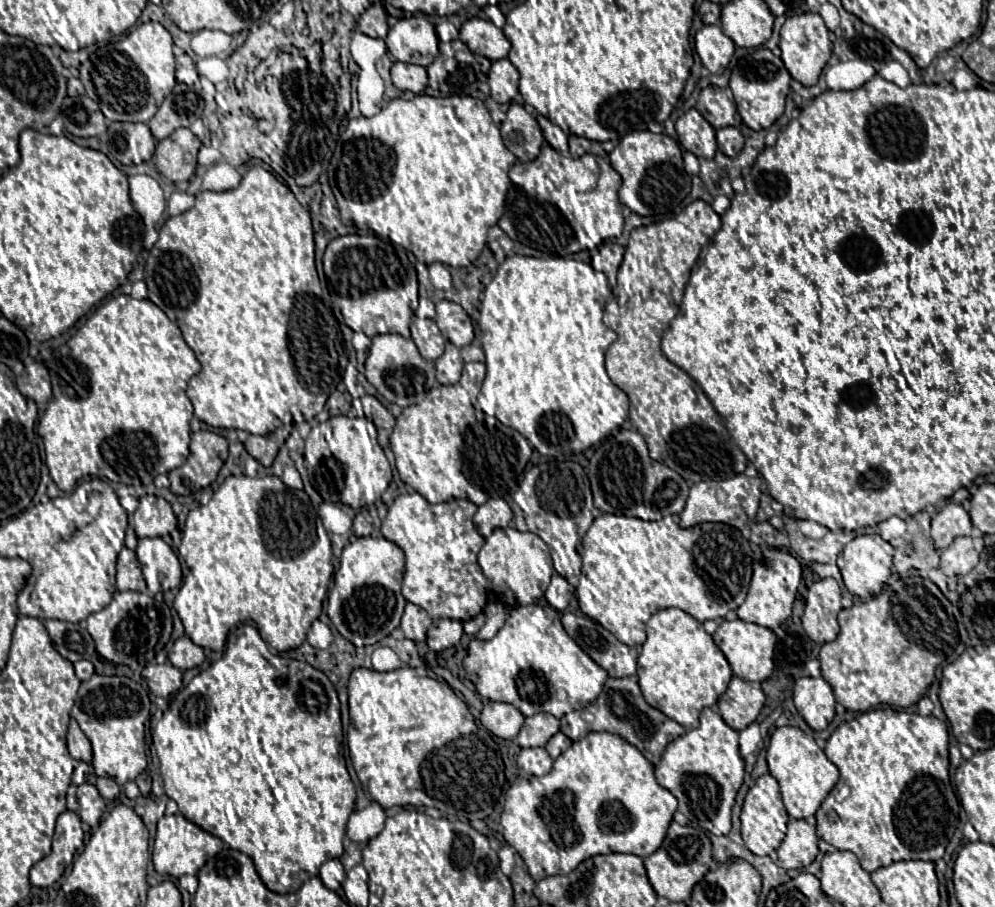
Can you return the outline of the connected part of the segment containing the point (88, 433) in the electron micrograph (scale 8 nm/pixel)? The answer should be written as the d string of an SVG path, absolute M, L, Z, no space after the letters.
M119 294L111 300L107 300L105 304L101 304L89 318L87 322L77 330L77 334L63 344L59 350L53 352L53 360L49 362L49 372L51 372L51 384L53 384L53 398L43 414L43 418L39 420L37 432L43 438L43 446L45 446L45 462L49 468L49 474L53 478L53 482L63 490L63 492L71 492L73 486L79 480L85 478L109 478L111 482L123 482L123 484L131 484L133 476L137 476L141 480L143 486L153 484L153 480L161 474L169 474L173 468L179 468L187 456L189 456L189 422L193 418L193 406L189 402L189 398L185 396L185 388L187 382L201 370L193 350L187 346L187 342L183 340L183 334L179 330L179 326L175 322L171 322L163 310L159 310L151 300L135 300L127 294Z

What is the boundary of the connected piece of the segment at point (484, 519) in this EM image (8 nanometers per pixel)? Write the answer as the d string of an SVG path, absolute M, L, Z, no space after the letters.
M489 498L485 504L479 506L477 514L473 516L475 528L481 536L489 536L495 528L507 528L513 520L513 512L503 498Z

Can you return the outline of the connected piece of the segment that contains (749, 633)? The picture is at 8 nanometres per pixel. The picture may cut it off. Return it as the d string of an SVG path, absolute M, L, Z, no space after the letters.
M739 618L737 620L723 620L719 624L719 628L715 630L713 640L721 648L721 652L725 654L725 658L733 670L733 676L743 678L747 682L755 682L755 684L761 684L763 680L767 680L771 676L773 666L775 666L773 654L775 654L777 636L769 628L759 626L759 624L749 624Z

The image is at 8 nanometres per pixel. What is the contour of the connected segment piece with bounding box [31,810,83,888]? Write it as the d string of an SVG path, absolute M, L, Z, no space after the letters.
M67 810L57 818L51 854L31 868L31 884L41 888L55 884L81 848L83 848L81 818L75 812Z

